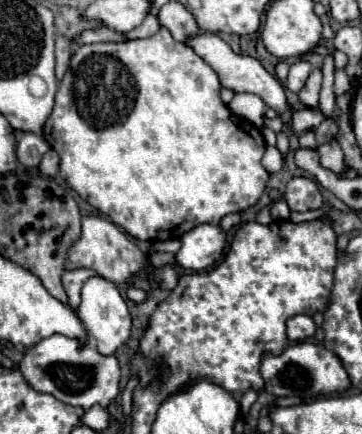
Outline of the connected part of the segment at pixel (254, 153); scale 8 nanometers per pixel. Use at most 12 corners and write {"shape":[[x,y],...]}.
{"shape":[[161,28],[71,56],[43,136],[137,240],[255,206],[265,140]]}

